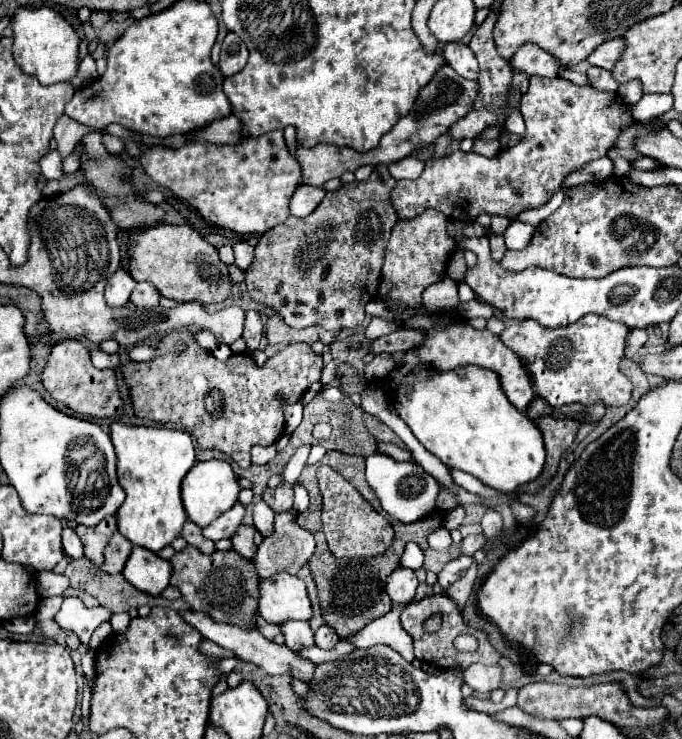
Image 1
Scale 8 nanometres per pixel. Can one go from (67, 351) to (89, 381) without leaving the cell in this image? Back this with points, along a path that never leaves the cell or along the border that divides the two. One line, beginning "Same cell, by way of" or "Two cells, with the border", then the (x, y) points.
Same cell, by way of (76, 366)

